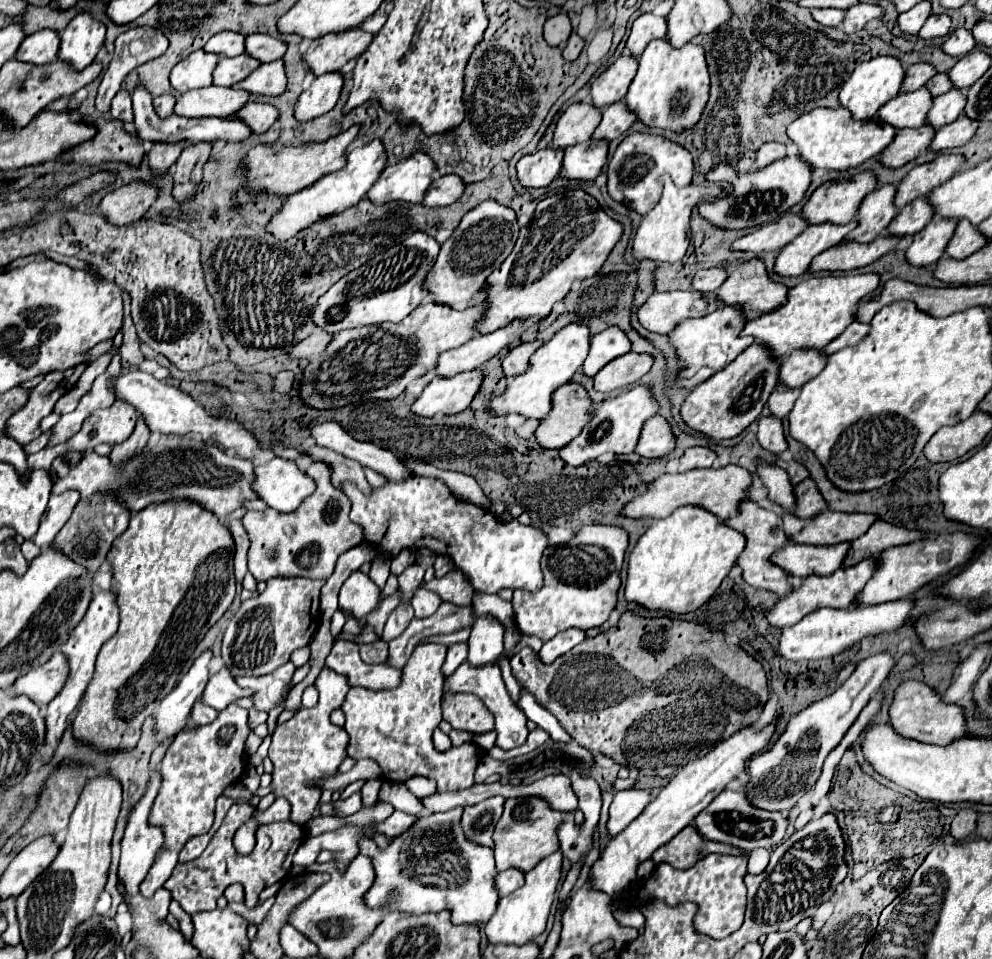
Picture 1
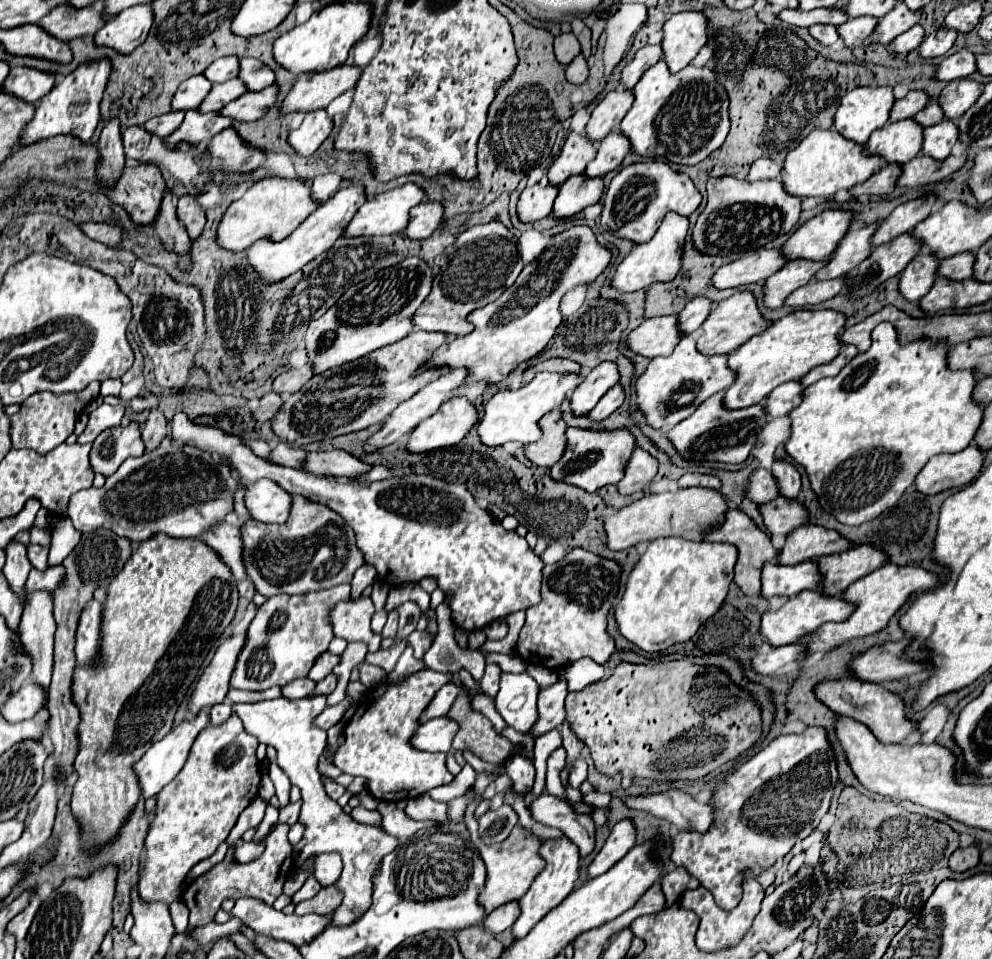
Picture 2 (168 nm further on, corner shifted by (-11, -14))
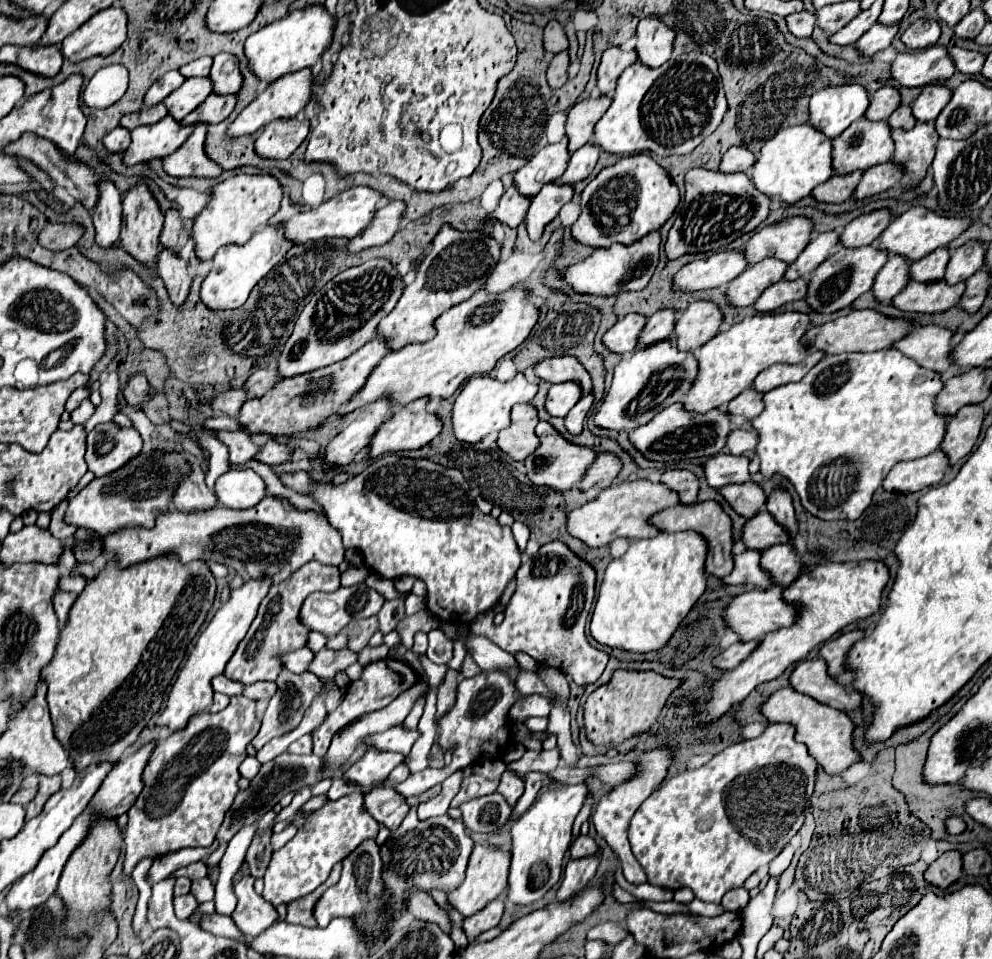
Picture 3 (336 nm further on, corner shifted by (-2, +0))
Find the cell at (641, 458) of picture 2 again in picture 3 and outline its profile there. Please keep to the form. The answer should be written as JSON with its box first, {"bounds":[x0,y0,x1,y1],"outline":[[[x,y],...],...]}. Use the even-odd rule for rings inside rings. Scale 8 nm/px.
{"bounds":[579,452,621,492],"outline":[[[601,452],[595,464],[587,470],[587,476],[581,480],[579,488],[585,492],[603,490],[613,484],[619,470],[621,470],[621,458],[613,452]]]}

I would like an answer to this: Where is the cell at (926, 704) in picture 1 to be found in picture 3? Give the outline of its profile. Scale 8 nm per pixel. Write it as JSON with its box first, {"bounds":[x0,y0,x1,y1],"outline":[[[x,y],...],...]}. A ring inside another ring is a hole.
{"bounds":[789,658,863,712],"outline":[[[821,658],[799,662],[789,680],[797,692],[809,694],[811,698],[831,708],[837,708],[841,712],[861,710],[863,694],[857,690],[847,692],[843,684],[839,684],[835,678],[829,676],[827,664]]]}

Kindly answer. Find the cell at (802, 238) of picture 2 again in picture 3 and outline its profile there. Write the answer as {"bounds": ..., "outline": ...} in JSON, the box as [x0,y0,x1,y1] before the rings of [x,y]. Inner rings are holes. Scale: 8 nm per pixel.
{"bounds":[745,216,813,264],"outline":[[[791,216],[777,224],[765,226],[745,244],[749,264],[763,258],[779,258],[791,264],[809,244],[813,226],[813,220],[807,216]]]}

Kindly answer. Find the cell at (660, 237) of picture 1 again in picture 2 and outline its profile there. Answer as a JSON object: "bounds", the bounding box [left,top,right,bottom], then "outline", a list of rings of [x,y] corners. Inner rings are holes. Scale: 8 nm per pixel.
{"bounds":[610,212,688,292],"outline":[[[670,212],[662,226],[658,228],[658,232],[654,234],[654,238],[646,244],[638,244],[632,248],[632,252],[618,264],[610,284],[612,288],[620,290],[620,292],[636,292],[636,290],[646,290],[650,284],[654,282],[670,282],[674,280],[674,276],[680,270],[680,262],[682,262],[682,246],[684,246],[684,238],[688,232],[688,218]]]}

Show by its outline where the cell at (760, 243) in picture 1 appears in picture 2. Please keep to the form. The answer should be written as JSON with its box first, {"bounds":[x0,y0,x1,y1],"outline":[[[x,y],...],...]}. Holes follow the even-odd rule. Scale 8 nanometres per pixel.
{"bounds":[712,248,784,290],"outline":[[[778,248],[772,250],[758,250],[750,256],[742,256],[734,262],[724,264],[712,276],[712,286],[718,290],[738,288],[746,284],[760,284],[774,272],[784,266],[784,258]]]}

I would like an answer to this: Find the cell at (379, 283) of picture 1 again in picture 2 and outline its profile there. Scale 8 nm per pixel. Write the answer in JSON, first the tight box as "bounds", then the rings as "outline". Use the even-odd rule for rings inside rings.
{"bounds":[306,258,432,374],"outline":[[[406,258],[392,268],[384,268],[374,276],[350,286],[338,302],[326,310],[324,316],[314,320],[306,330],[306,352],[314,374],[342,366],[378,350],[380,346],[394,344],[414,330],[412,314],[422,300],[430,294],[432,270],[420,258]]]}

